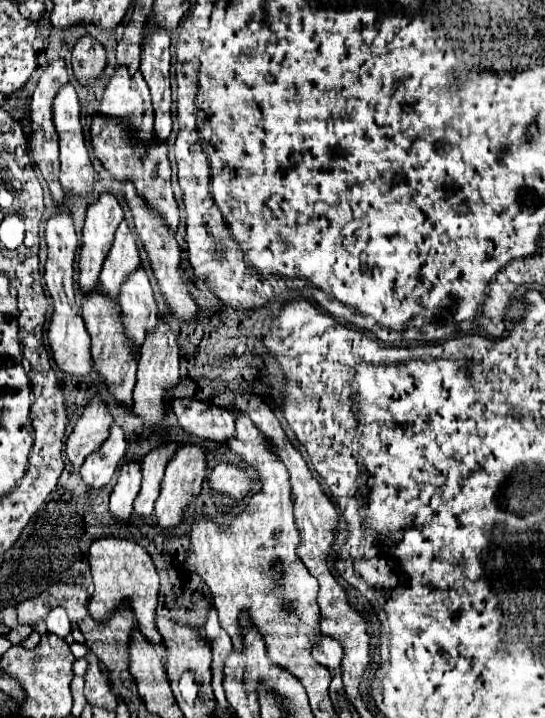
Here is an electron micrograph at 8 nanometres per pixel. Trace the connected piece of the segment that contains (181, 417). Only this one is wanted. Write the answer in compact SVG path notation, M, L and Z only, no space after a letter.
M172 398L170 408L174 410L180 426L186 432L196 434L198 438L224 442L228 436L234 434L234 416L226 408L220 408L212 402L200 402L194 398L186 398L186 400Z

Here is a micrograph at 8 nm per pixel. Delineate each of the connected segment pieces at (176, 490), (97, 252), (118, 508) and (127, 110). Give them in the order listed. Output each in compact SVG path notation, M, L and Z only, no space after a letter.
M184 444L176 450L174 458L166 466L166 476L162 480L162 492L160 492L160 498L154 506L156 518L158 518L162 528L172 528L180 522L184 508L188 508L194 502L194 498L198 496L198 492L202 488L202 480L206 478L206 468L208 468L206 450L202 446Z
M102 192L96 202L86 210L86 222L82 230L82 248L78 264L78 280L82 292L88 292L98 284L102 262L114 240L114 232L124 218L122 206L112 192Z
M130 460L120 468L120 476L118 482L114 486L114 492L110 496L110 512L120 518L126 520L132 514L132 504L134 498L138 496L140 490L140 482L142 482L142 468L138 460Z
M116 66L116 74L104 90L100 112L104 116L128 120L144 140L152 138L154 110L148 86L144 84L140 72L130 76L126 66Z

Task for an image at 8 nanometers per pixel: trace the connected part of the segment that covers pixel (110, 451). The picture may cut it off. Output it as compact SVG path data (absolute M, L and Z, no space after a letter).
M112 424L110 438L100 446L98 452L90 454L90 458L86 458L86 462L82 464L82 480L92 488L102 488L104 484L108 484L126 454L126 446L128 442L122 428L118 424Z

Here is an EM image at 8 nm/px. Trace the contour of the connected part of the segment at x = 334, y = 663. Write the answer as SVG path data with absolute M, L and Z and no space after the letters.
M318 636L318 640L312 646L312 654L314 660L318 664L322 664L326 670L330 670L332 674L340 674L340 662L344 656L344 648L336 638L330 636Z

